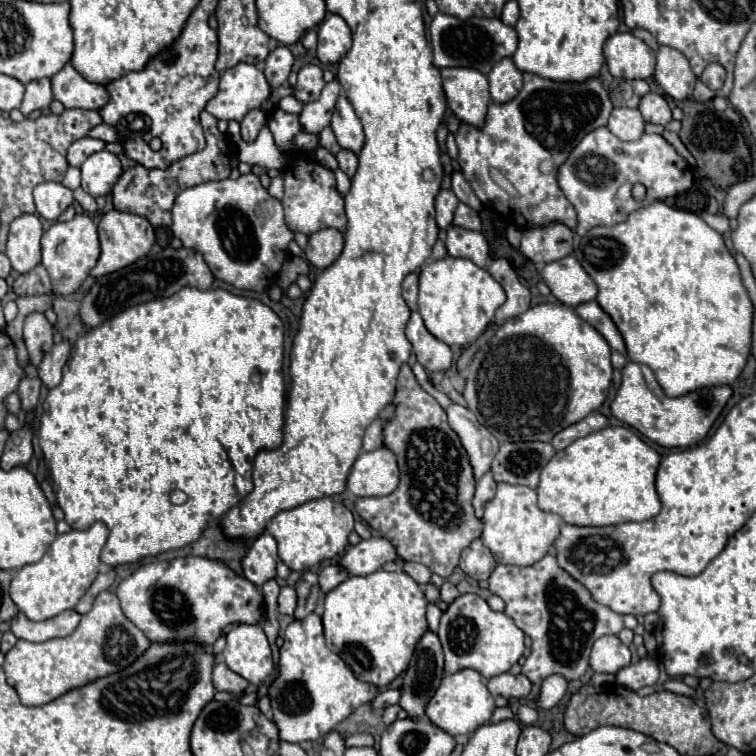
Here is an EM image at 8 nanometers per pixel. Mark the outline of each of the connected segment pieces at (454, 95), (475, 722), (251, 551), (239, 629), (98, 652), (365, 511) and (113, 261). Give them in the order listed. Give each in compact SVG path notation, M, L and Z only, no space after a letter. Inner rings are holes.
M442 68L440 74L454 116L462 124L480 128L490 104L488 78L474 68Z
M460 670L456 674L444 676L442 684L438 686L436 694L432 696L432 700L426 708L426 716L438 728L446 730L452 736L458 736L458 734L472 734L482 724L488 724L494 708L496 708L494 696L486 688L482 676L476 670Z
M262 532L258 538L250 542L248 552L240 560L240 566L244 570L244 576L252 584L262 586L266 580L276 576L276 560L276 540L268 532Z
M240 624L226 636L226 666L250 684L262 684L274 672L268 638L258 624Z
M100 592L88 614L82 616L78 628L66 638L54 638L40 644L18 640L6 654L4 672L10 686L16 688L24 706L48 704L74 688L82 688L98 678L128 668L150 646L150 640L122 612L114 592Z
M404 364L398 374L398 386L396 386L396 414L394 418L384 426L384 446L390 448L400 466L400 486L384 498L358 498L356 500L356 512L370 524L370 528L378 530L384 538L388 538L396 550L398 556L406 562L420 562L428 566L434 574L448 578L454 568L458 566L460 552L470 546L472 540L482 536L484 522L476 518L472 510L472 498L476 490L476 478L472 474L472 466L468 462L468 454L458 438L458 434L450 428L446 412L440 408L440 404L424 392L410 366Z
M116 208L102 216L102 220L98 224L98 234L100 234L102 254L100 254L98 264L90 272L94 278L100 278L104 274L112 274L116 270L122 270L124 266L130 266L132 262L144 258L154 244L154 228L146 218L136 216L136 214L128 214L128 212L120 212Z

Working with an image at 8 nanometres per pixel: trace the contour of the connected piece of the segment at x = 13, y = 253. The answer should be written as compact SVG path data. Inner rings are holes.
M22 214L12 222L6 256L16 272L30 272L40 262L40 238L42 224L36 214Z

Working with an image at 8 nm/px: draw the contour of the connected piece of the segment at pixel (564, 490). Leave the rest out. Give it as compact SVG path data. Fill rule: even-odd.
M608 426L578 438L544 466L540 474L538 506L562 516L566 524L610 526L622 522L644 522L662 510L654 480L660 454L640 440L630 428Z

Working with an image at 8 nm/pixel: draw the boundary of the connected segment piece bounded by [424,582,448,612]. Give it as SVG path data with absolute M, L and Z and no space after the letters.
M428 582L428 584L424 586L424 594L426 594L426 600L428 600L430 604L440 606L442 612L447 609L448 605L440 600L440 588L438 588L434 582Z

